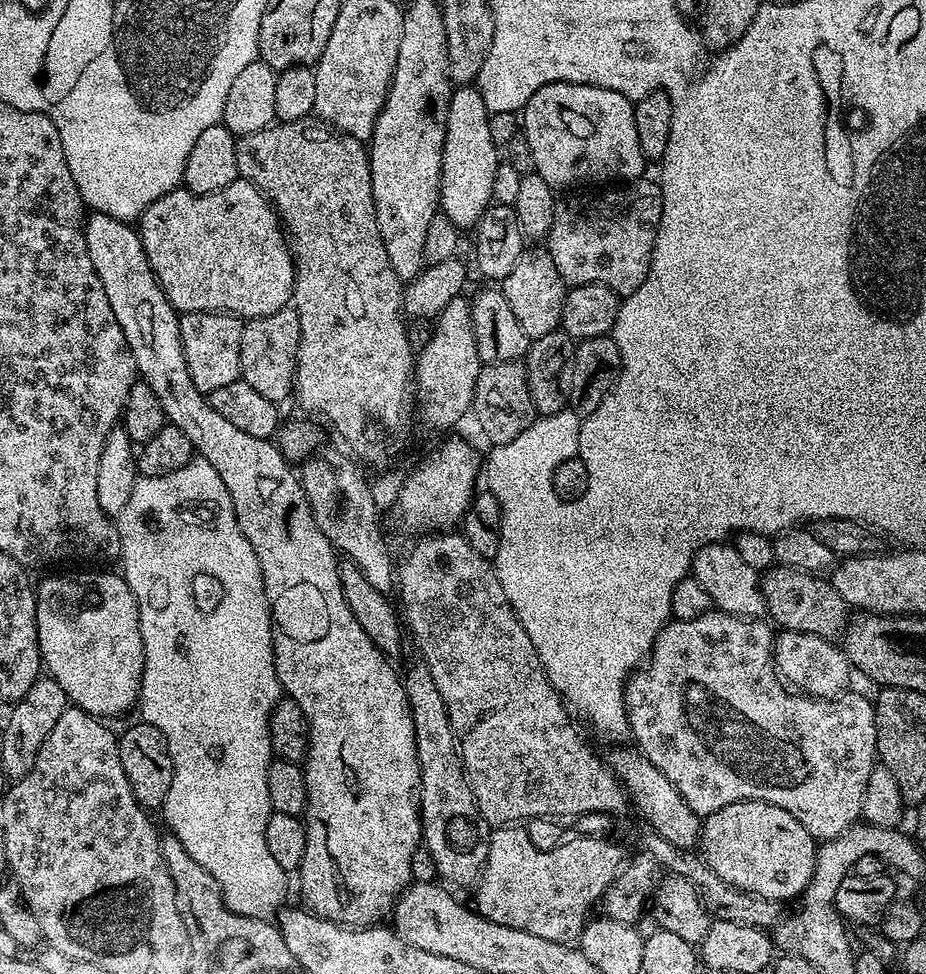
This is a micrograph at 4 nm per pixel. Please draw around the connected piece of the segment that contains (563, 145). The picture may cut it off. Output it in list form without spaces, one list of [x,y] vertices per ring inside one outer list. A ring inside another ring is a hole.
[[[547,84],[542,90],[534,90],[528,100],[528,108],[544,108],[544,180],[553,190],[572,188],[575,184],[604,186],[607,180],[635,182],[645,175],[646,159],[638,142],[634,124],[633,101],[614,90],[606,90],[589,84]]]

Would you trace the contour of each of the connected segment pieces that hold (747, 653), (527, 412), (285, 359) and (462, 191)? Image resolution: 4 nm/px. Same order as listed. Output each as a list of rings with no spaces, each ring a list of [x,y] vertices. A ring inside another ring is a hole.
[[[710,610],[693,620],[673,619],[658,634],[652,647],[652,655],[648,657],[646,666],[632,673],[624,685],[624,708],[628,712],[628,726],[635,747],[643,752],[644,757],[659,770],[686,798],[686,806],[694,810],[701,818],[722,810],[722,806],[730,806],[739,800],[761,800],[774,806],[782,806],[818,842],[833,840],[861,819],[863,795],[866,794],[867,779],[878,764],[876,754],[876,710],[871,699],[859,696],[853,690],[845,691],[835,698],[809,698],[804,694],[793,694],[786,687],[785,681],[776,670],[776,662],[772,658],[774,632],[763,619],[732,616],[728,612]]]
[[[511,360],[483,365],[474,386],[470,412],[473,417],[476,415],[476,424],[484,431],[489,445],[505,444],[510,442],[510,438],[518,438],[518,434],[522,434],[522,430],[526,430],[526,426],[530,426],[538,416],[530,398],[528,373],[525,372],[523,363]]]
[[[295,307],[274,310],[274,314],[253,316],[242,330],[240,379],[250,382],[258,394],[277,402],[291,397],[296,382],[296,359],[300,349],[300,319]]]
[[[460,86],[450,98],[446,118],[446,138],[442,150],[439,211],[461,230],[471,229],[480,215],[493,203],[494,170],[502,163],[501,153],[490,138],[489,110],[474,86]]]

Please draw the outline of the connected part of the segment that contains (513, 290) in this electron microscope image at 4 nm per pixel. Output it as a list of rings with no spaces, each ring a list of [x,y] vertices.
[[[525,247],[518,262],[514,262],[514,270],[510,270],[510,274],[506,274],[502,281],[502,291],[506,302],[510,302],[510,310],[514,310],[514,318],[518,318],[522,330],[526,330],[529,341],[542,338],[542,334],[550,334],[560,328],[566,285],[547,247]]]

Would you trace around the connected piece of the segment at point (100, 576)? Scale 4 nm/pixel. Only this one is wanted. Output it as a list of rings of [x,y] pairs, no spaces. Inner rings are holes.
[[[88,570],[92,572],[68,572],[65,576],[48,576],[39,585],[35,585],[36,593],[36,633],[38,634],[38,646],[40,647],[40,659],[47,675],[62,686],[69,701],[75,707],[90,713],[97,718],[109,718],[108,716],[120,716],[128,707],[135,705],[140,699],[140,683],[142,682],[142,670],[144,669],[144,647],[142,646],[142,634],[140,633],[140,615],[138,614],[138,602],[130,590],[130,586],[124,581],[123,575],[116,572],[100,572],[104,570]]]

